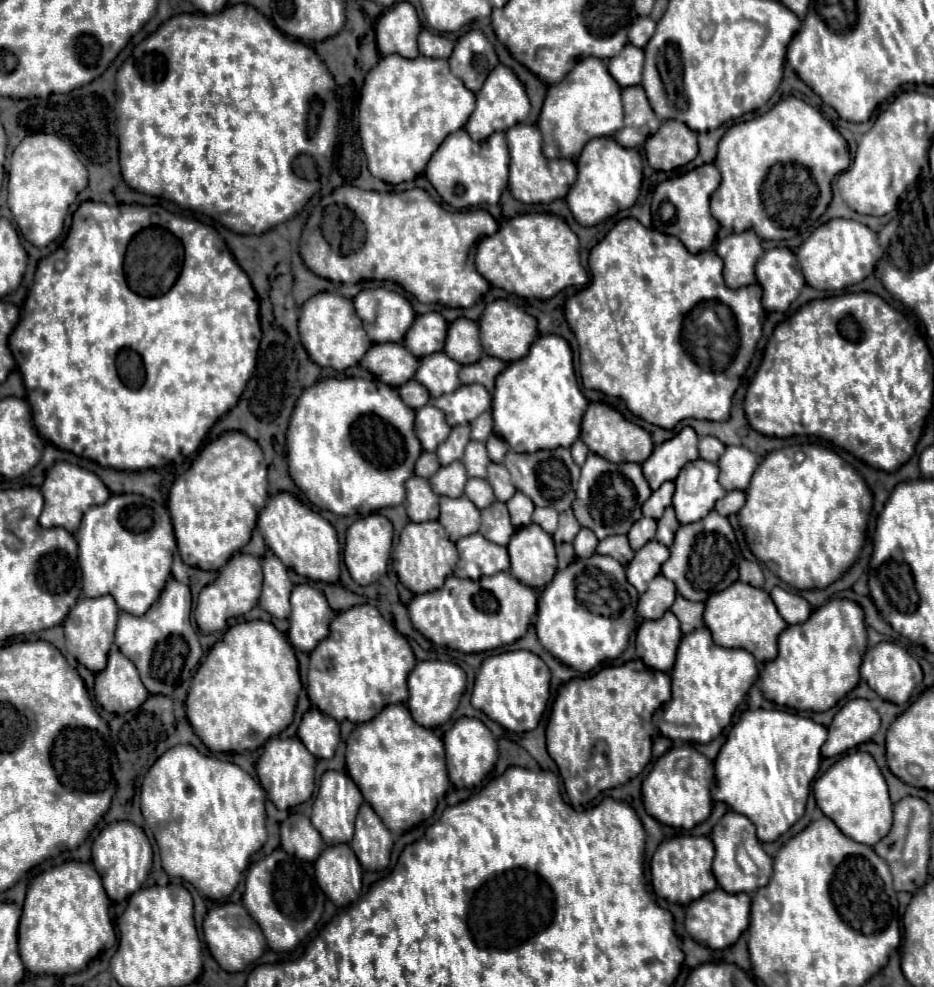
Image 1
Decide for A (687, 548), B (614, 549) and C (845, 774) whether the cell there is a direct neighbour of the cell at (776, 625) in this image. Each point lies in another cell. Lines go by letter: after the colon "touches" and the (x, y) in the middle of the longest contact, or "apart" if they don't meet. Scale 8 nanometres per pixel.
A: touches (721, 590)
B: apart
C: apart

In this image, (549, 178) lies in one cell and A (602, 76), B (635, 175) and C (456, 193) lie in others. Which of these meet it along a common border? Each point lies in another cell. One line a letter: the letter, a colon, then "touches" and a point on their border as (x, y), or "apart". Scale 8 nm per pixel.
A: touches (543, 150)
B: touches (574, 181)
C: touches (509, 158)

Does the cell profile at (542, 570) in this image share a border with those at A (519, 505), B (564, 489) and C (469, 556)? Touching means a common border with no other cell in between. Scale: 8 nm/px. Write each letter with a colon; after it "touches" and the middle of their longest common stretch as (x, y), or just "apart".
A: touches (523, 527)
B: apart
C: touches (509, 557)

